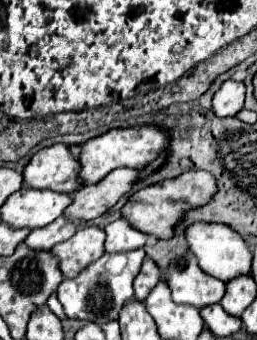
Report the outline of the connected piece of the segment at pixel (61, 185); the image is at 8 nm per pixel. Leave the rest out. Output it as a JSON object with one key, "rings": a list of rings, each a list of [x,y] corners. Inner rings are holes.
{"rings":[[[58,143],[40,149],[24,167],[24,185],[32,189],[50,189],[70,193],[80,187],[78,161],[70,155],[68,147]]]}

